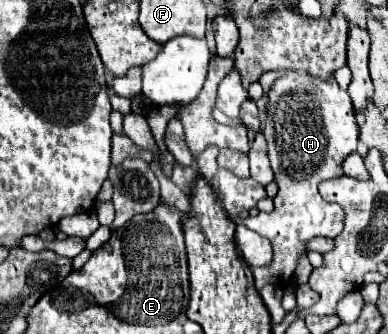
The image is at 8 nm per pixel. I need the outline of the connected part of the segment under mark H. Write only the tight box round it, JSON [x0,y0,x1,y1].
[244,72,360,290]

